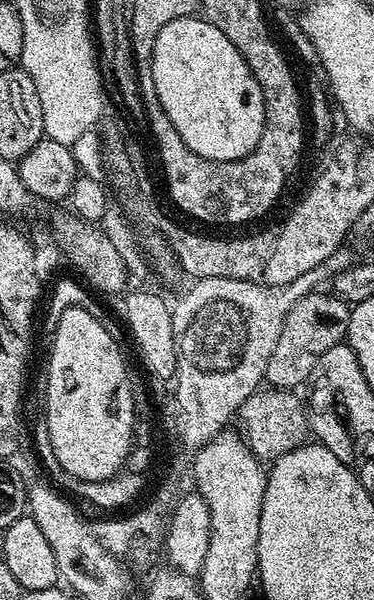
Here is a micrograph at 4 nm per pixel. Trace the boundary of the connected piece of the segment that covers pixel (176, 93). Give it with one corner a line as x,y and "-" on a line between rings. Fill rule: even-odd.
187,17
161,27
152,53
152,76
160,106
188,149
218,163
242,159
256,149
266,120
262,90
236,45
216,25
204,17

